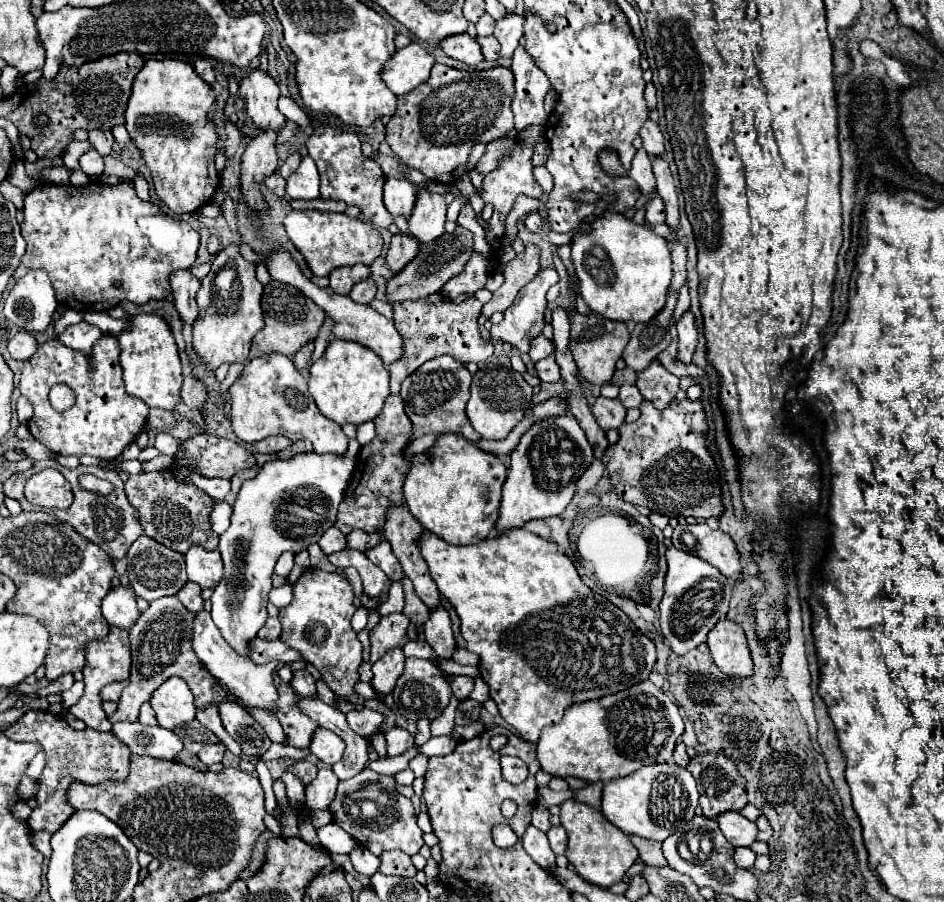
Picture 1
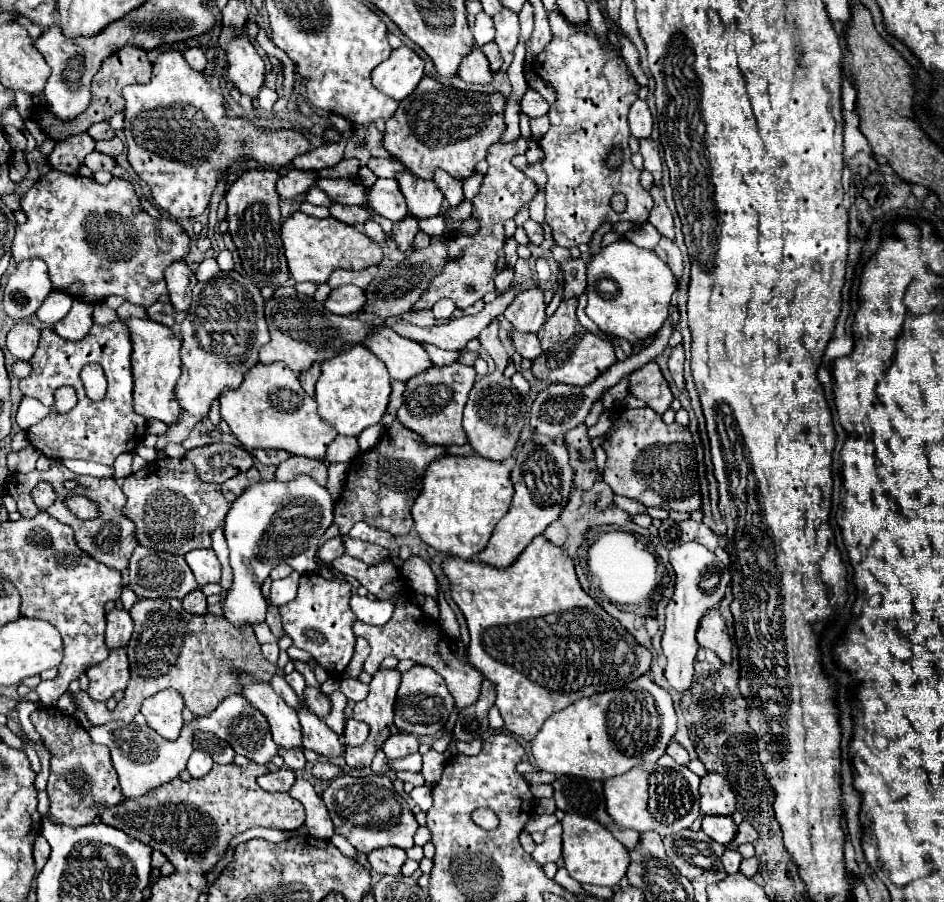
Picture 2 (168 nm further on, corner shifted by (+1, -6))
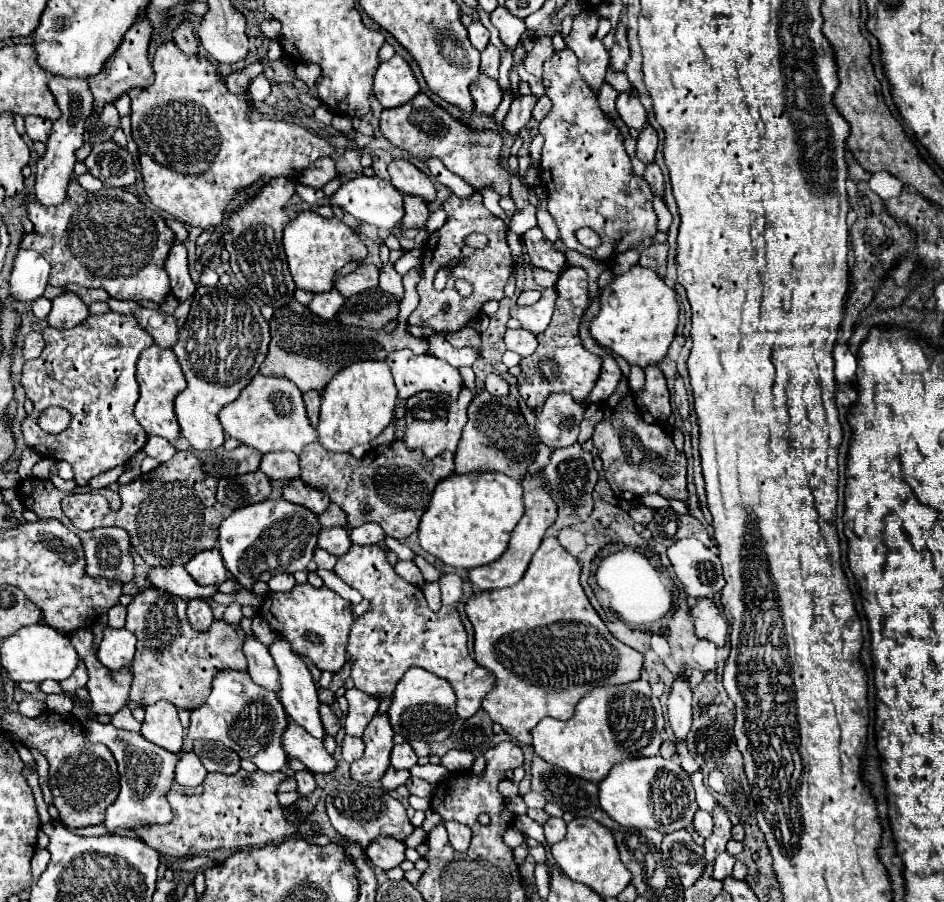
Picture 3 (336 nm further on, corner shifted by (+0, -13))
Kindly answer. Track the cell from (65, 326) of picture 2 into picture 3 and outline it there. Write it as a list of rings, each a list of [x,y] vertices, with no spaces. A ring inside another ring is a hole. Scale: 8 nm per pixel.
[[[73,292],[53,298],[53,310],[47,318],[51,328],[75,328],[89,316],[87,306]]]

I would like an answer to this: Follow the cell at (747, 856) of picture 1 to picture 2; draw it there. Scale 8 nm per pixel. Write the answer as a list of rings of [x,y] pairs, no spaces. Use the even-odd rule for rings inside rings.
[[[724,851],[722,855],[722,865],[726,873],[736,873],[740,867],[740,861],[742,861],[742,855],[738,851]]]

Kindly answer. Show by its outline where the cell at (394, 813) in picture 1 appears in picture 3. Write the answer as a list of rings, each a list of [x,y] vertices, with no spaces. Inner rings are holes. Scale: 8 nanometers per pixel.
[[[349,782],[349,784],[337,786],[333,794],[327,794],[325,804],[327,804],[327,814],[331,820],[331,826],[343,838],[357,842],[363,848],[367,848],[367,844],[371,844],[371,840],[375,840],[377,836],[391,836],[395,840],[405,842],[405,838],[411,836],[411,832],[415,830],[415,826],[407,818],[405,806],[381,786],[373,788],[373,786]]]

